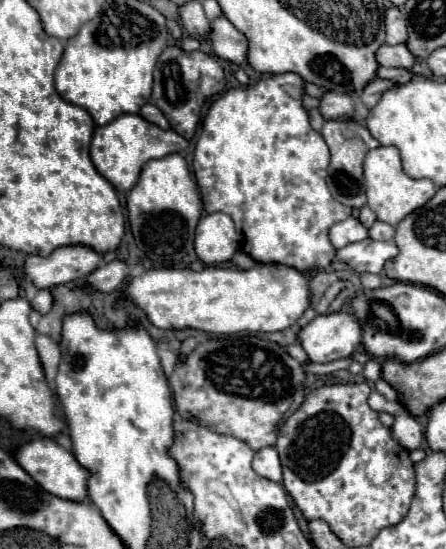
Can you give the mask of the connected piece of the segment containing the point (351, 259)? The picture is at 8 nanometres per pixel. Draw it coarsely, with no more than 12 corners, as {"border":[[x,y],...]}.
{"border":[[358,241],[334,260],[356,273],[382,273],[398,255],[394,241]]}

